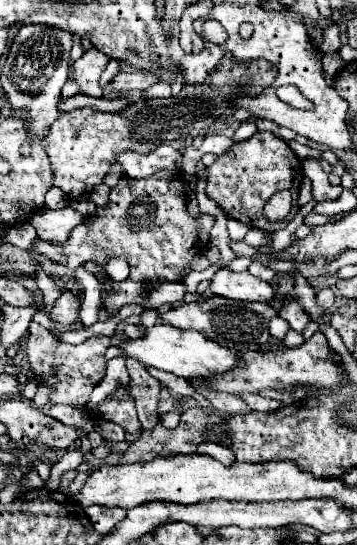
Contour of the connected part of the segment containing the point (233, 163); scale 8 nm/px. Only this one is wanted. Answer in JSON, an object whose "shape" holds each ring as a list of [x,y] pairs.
{"shape":[[[256,132],[250,140],[234,144],[224,156],[220,156],[212,166],[208,166],[206,172],[208,172],[206,196],[214,200],[230,218],[244,222],[250,228],[276,230],[276,226],[266,220],[262,208],[270,200],[270,196],[280,190],[290,190],[292,194],[294,208],[290,216],[294,216],[298,210],[296,200],[298,200],[300,184],[304,180],[304,172],[300,170],[300,162],[296,154],[288,148],[284,140],[280,140],[272,132]]]}

